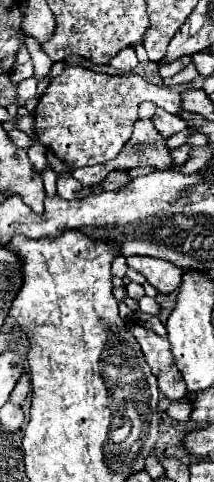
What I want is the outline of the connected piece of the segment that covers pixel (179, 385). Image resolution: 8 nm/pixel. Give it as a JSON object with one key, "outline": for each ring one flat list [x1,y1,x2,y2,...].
{"outline":[[130,321,126,327,138,339,138,343,144,351,144,359,158,379,160,391,172,401,184,399,186,383,176,367,176,361,172,359,170,341,166,337,158,337,154,331,142,327,136,321]]}

